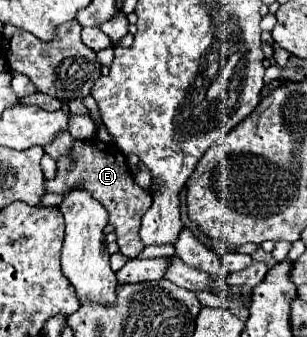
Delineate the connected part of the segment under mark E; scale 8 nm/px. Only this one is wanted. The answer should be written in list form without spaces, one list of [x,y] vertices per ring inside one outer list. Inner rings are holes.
[[[96,138],[76,140],[72,156],[68,160],[58,160],[56,180],[46,180],[46,192],[64,194],[72,186],[88,190],[92,194],[92,198],[96,198],[106,208],[106,212],[110,214],[110,224],[116,228],[116,234],[118,234],[120,252],[126,258],[136,258],[144,250],[138,230],[140,230],[140,220],[142,220],[144,212],[152,204],[152,196],[148,194],[148,190],[140,188],[134,182],[134,178],[130,176],[126,156],[120,152],[120,148],[112,142],[106,144]],[[72,160],[76,160],[76,162],[72,162]]]

